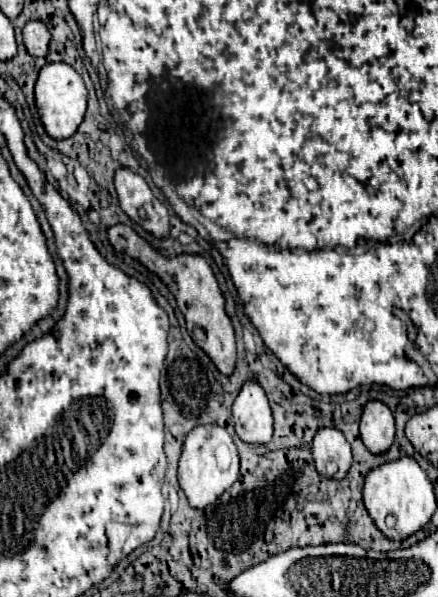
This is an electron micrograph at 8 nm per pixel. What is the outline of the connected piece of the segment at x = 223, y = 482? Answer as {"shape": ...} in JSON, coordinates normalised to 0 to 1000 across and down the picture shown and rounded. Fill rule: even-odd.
{"shape":[[[454,710],[445,714],[418,744],[418,760],[409,771],[409,811],[427,827],[427,838],[445,851],[468,851],[486,844],[546,797],[546,760],[532,744],[527,727],[500,710]]]}

